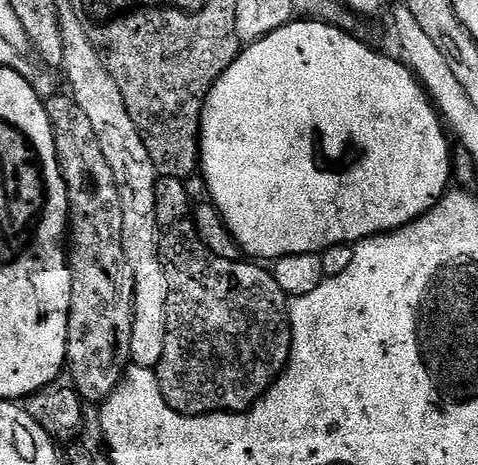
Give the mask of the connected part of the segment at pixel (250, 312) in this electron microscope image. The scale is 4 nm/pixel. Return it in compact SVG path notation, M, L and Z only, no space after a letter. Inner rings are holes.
M159 176L156 182L156 222L162 271L166 274L166 337L164 354L156 369L162 401L181 416L247 412L272 387L290 361L287 301L276 286L273 275L267 269L265 272L261 263L216 258L216 254L200 242L184 180Z

